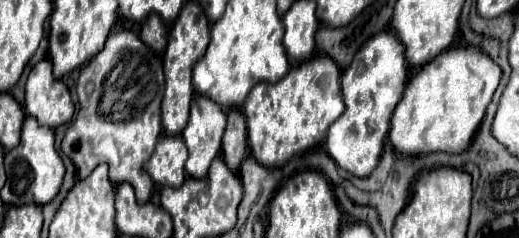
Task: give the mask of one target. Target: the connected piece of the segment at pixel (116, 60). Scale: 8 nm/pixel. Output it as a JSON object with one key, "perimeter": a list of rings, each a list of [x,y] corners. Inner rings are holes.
{"perimeter":[[[114,28],[104,48],[80,72],[78,94],[84,110],[66,130],[62,140],[62,152],[74,162],[78,178],[86,178],[100,162],[106,162],[114,184],[130,182],[138,202],[150,200],[154,184],[150,184],[150,176],[146,176],[142,164],[150,160],[154,144],[162,134],[162,88],[164,72],[160,56],[146,48],[134,30]],[[88,86],[92,86],[92,96],[86,96]]]}

